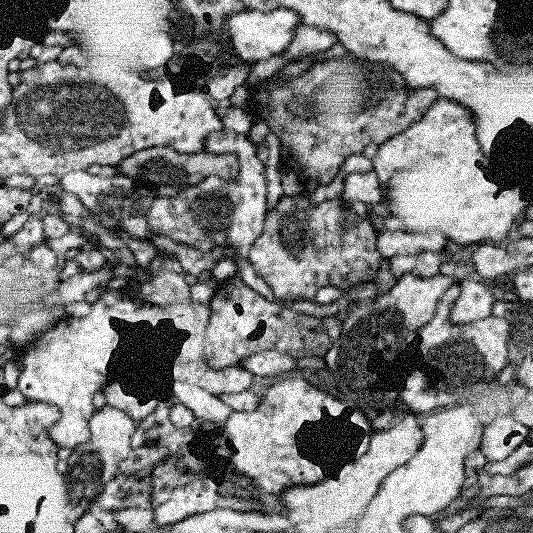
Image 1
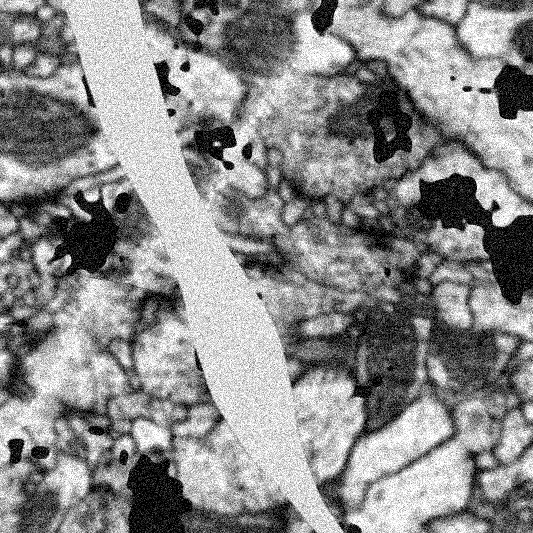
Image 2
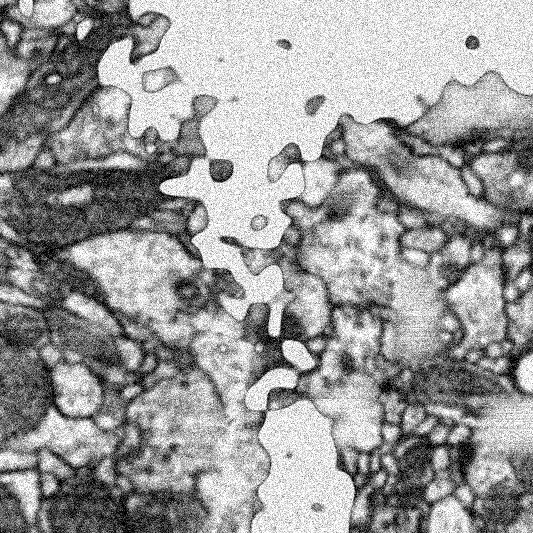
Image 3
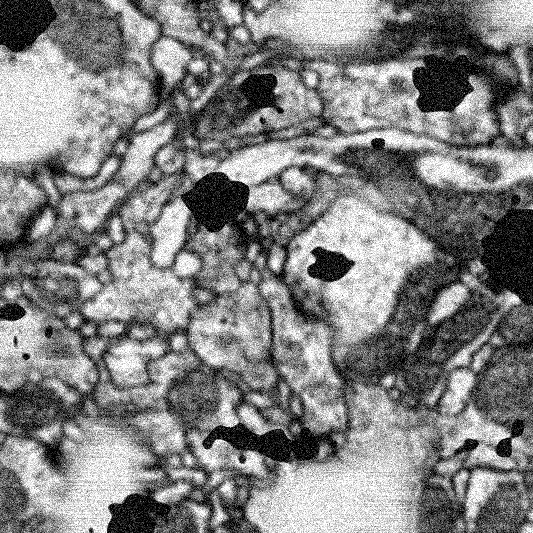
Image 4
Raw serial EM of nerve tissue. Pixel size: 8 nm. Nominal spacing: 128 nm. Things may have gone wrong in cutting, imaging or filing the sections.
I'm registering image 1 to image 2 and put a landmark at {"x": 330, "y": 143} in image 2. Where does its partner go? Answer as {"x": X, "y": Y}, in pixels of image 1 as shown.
{"x": 313, "y": 122}

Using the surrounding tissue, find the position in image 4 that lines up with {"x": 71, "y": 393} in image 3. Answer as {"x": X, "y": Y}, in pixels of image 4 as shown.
{"x": 456, "y": 390}

